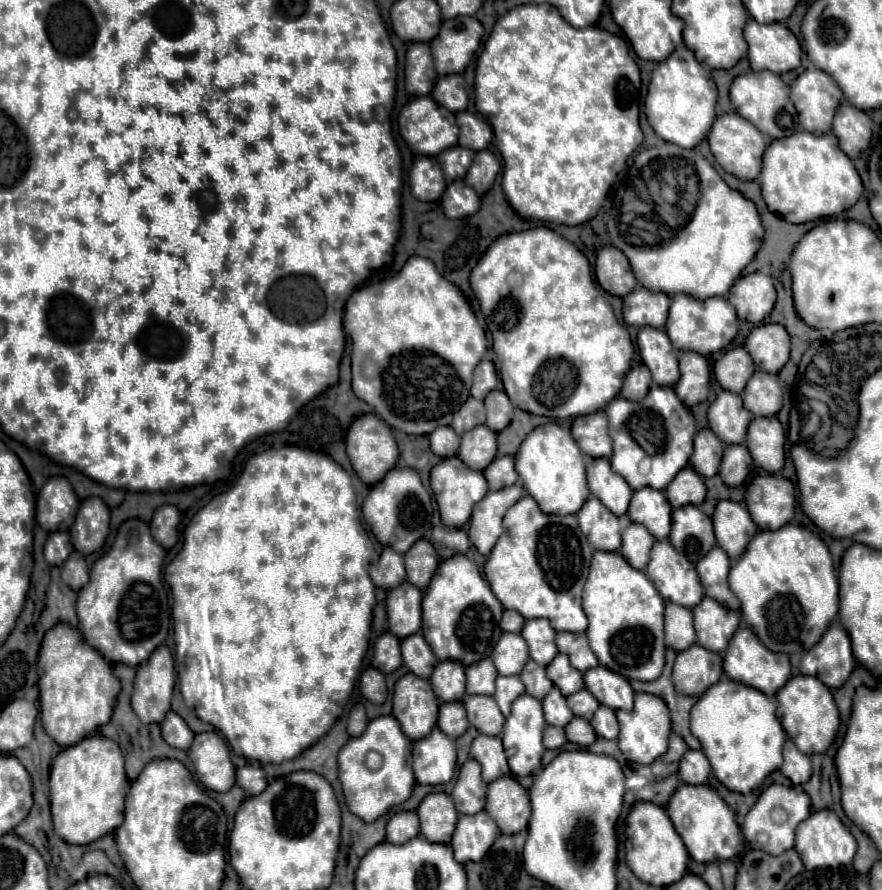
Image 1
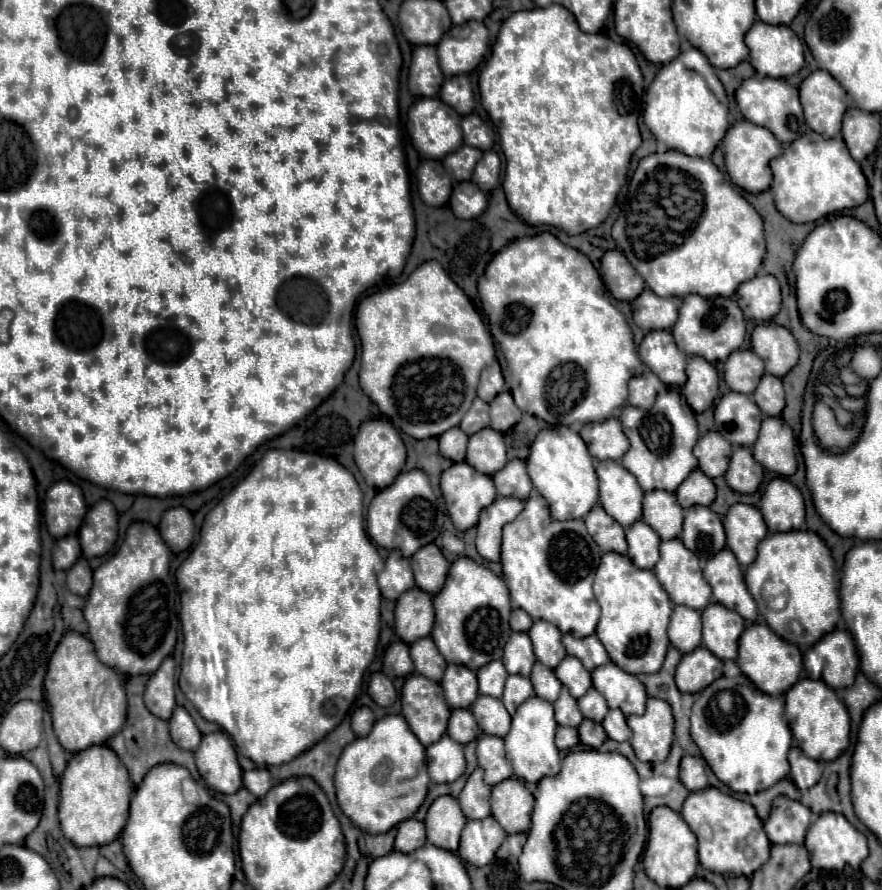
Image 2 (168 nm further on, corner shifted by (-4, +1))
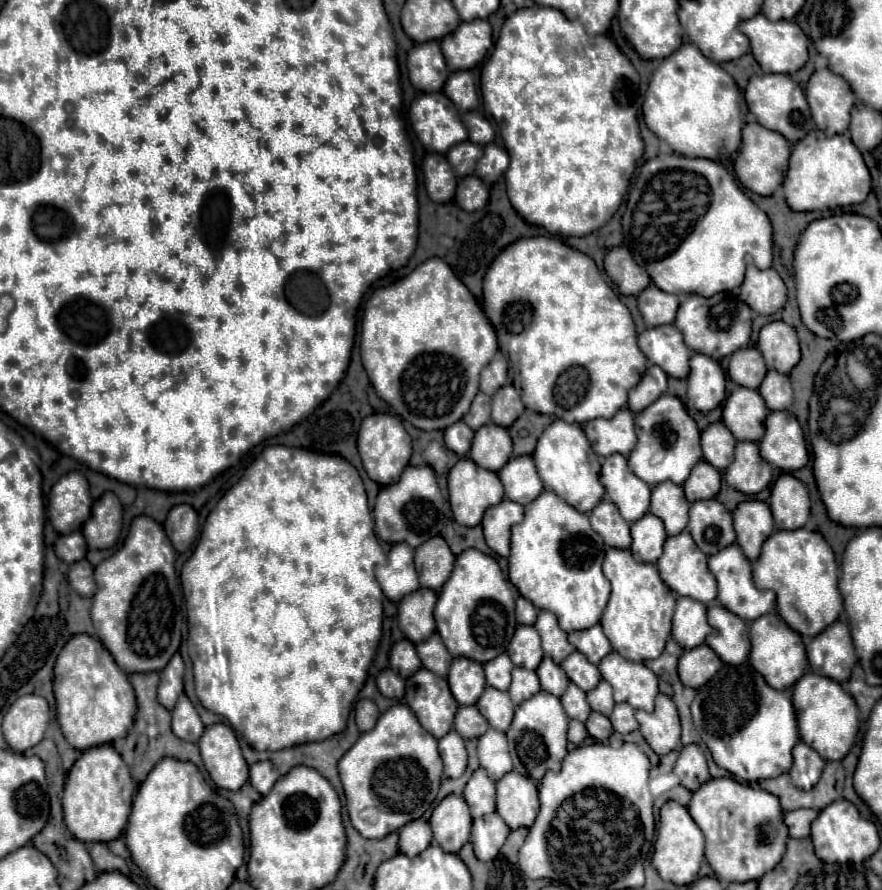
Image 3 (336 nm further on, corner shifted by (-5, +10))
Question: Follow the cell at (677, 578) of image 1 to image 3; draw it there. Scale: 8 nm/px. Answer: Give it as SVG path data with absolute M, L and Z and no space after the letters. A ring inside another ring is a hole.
M683 531L683 533L675 535L675 537L667 537L667 541L663 545L663 555L657 561L657 569L659 569L659 575L663 577L663 581L679 597L691 597L691 599L701 601L705 605L715 601L717 585L715 585L713 573L707 567L707 555L695 545L695 541L691 541L689 531Z

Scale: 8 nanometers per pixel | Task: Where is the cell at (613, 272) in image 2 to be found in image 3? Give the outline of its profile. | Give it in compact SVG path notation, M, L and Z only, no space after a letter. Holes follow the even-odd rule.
M613 247L605 255L605 273L621 295L639 295L649 283L647 271L635 263L627 247Z

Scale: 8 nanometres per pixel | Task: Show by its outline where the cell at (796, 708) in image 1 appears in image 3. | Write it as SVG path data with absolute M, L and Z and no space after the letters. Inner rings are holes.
M805 673L793 687L793 707L797 713L799 735L811 749L827 761L839 761L847 755L859 731L857 705L837 681L815 673Z

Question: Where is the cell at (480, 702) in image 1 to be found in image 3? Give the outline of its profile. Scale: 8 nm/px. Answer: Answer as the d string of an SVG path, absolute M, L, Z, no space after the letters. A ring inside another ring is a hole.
M485 687L483 695L477 701L477 709L483 713L483 717L489 721L493 729L507 731L515 713L515 707L509 699L509 693Z

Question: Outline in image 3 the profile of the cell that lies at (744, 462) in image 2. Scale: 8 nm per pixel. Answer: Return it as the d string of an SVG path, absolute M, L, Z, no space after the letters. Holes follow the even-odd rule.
M743 441L735 445L735 461L725 471L725 481L731 487L743 493L759 493L771 483L771 477L773 469L759 455L757 443Z

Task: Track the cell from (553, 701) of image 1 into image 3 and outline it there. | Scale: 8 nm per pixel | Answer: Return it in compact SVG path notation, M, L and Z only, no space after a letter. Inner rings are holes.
M569 683L567 691L561 695L561 705L563 705L567 717L571 717L571 719L585 721L591 713L591 707L587 705L587 699L585 699L585 691L581 691L575 683Z

